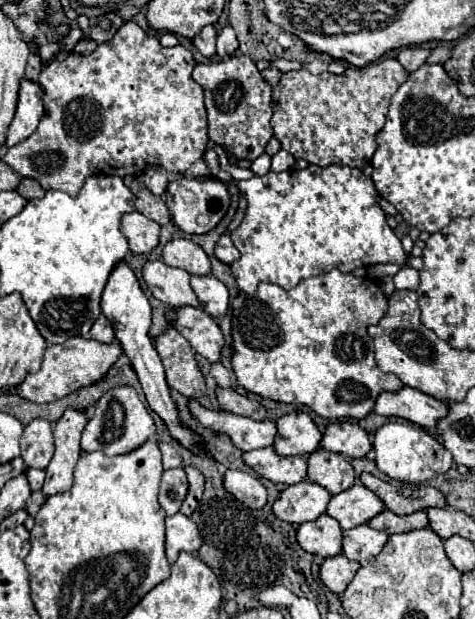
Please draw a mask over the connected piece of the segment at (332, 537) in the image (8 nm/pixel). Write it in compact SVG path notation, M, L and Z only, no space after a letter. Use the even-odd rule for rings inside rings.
M321 515L315 521L299 525L297 543L307 553L333 557L343 551L343 531L339 527L339 521L335 521L331 515Z

